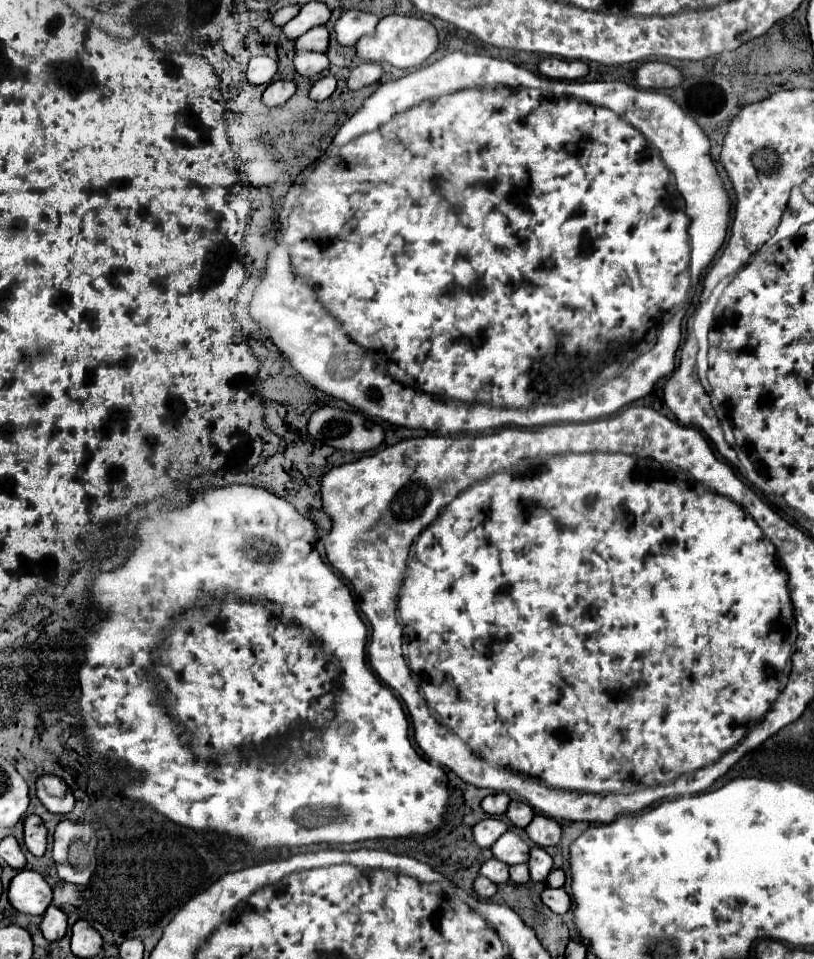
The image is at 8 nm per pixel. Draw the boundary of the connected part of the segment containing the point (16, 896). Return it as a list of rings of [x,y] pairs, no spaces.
[[[29,869],[19,871],[11,879],[7,895],[11,905],[27,915],[43,915],[51,903],[51,887],[37,871]]]

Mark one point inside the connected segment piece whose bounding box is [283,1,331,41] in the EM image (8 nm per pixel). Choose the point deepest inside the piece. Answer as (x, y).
(314, 13)

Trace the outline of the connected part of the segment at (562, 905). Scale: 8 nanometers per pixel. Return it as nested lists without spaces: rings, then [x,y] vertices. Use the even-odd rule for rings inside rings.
[[[547,887],[543,891],[541,899],[557,915],[565,915],[571,909],[571,897],[567,895],[565,889],[551,889],[551,887]]]

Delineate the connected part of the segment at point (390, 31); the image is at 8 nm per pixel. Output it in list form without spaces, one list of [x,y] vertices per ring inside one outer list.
[[[387,15],[379,21],[377,29],[373,35],[365,35],[357,43],[357,55],[363,61],[373,61],[373,63],[391,63],[393,67],[399,69],[409,69],[409,67],[419,67],[431,53],[435,53],[439,45],[437,31],[435,27],[417,17],[401,17],[401,15]]]

